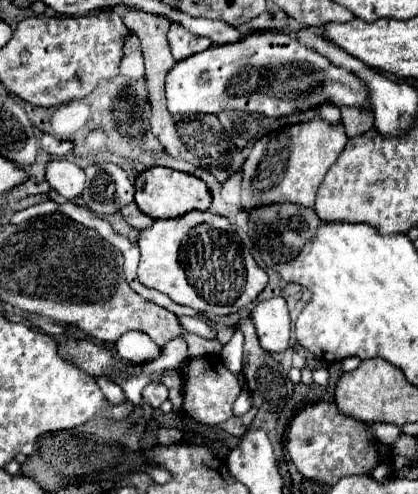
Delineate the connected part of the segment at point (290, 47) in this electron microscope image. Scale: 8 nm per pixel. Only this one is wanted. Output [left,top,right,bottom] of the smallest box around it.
[166,31,368,117]

